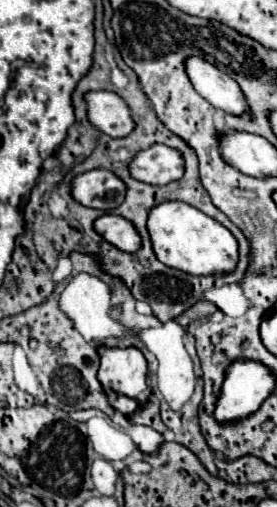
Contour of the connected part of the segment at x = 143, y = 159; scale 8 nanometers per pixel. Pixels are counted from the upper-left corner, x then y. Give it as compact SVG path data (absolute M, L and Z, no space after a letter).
M153 144L135 154L129 172L139 182L161 186L183 176L183 160L177 150L165 144Z

